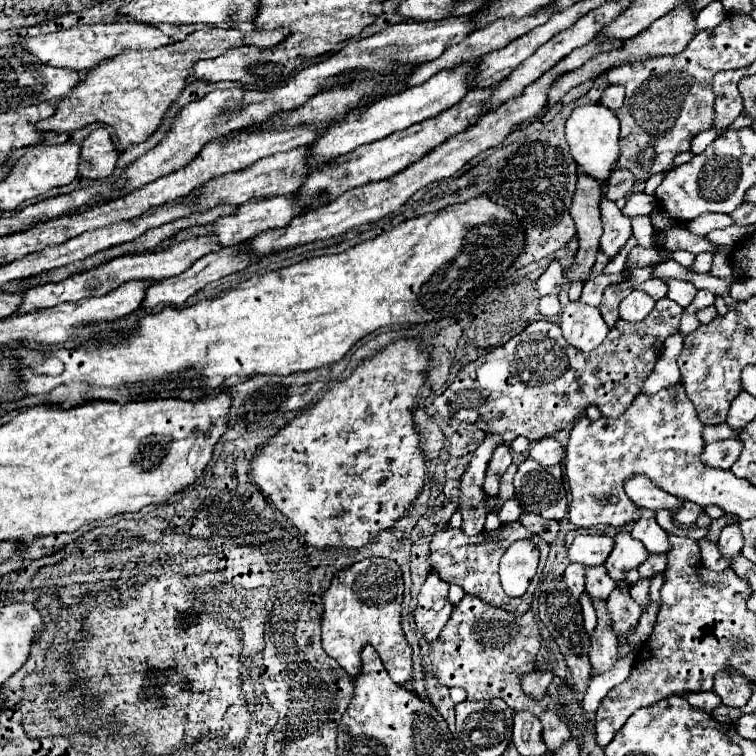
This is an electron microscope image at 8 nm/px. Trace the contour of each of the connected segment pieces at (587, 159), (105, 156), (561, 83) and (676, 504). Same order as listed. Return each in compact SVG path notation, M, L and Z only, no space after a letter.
M586 104L576 108L568 122L566 122L566 140L570 146L570 154L576 160L576 164L594 180L608 184L610 172L614 170L618 158L620 158L620 146L618 146L618 136L620 136L620 122L612 110L608 110L602 104Z
M106 128L94 130L82 144L82 164L80 176L90 180L108 178L116 170L118 152Z
M682 4L680 8L674 8L672 12L668 12L666 16L662 16L660 20L652 22L652 26L648 26L646 30L642 30L640 34L636 34L632 40L626 40L626 42L622 44L620 50L614 50L614 52L602 52L600 56L590 58L584 66L580 66L580 68L572 70L572 72L564 72L564 74L560 74L560 76L552 82L552 86L550 86L550 90L548 90L548 102L546 102L546 108L544 108L542 112L538 112L536 116L532 116L532 118L520 122L518 128L522 130L522 128L530 126L532 122L540 120L540 118L542 118L542 116L544 116L554 104L560 102L560 98L562 98L570 88L580 86L582 82L586 82L586 80L590 80L590 78L596 78L596 76L604 74L606 70L610 70L610 68L614 68L614 66L620 66L620 64L638 62L638 60L646 60L646 58L656 58L656 56L668 56L668 54L672 56L672 54L678 54L678 52L682 52L682 50L688 46L688 42L690 42L696 34L698 34L698 30L696 30L696 12L694 12L690 6L686 6L686 4Z
M634 476L624 482L626 496L638 506L648 510L678 510L682 506L682 500L670 496L668 492L662 492L660 488L654 488L646 476Z

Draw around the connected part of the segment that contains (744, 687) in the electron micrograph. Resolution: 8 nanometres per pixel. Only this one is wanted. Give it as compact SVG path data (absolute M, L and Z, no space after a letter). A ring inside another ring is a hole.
M718 672L718 676L714 678L714 688L712 692L716 696L720 696L722 704L732 706L732 708L742 708L752 692L754 692L754 684L744 678L742 674L726 674L726 672Z

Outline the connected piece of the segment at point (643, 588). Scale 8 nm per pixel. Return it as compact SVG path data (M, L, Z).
M640 580L640 582L636 582L632 588L630 588L630 596L642 606L642 608L648 608L652 602L650 602L650 598L648 598L648 588L650 588L650 582L646 582L646 580Z

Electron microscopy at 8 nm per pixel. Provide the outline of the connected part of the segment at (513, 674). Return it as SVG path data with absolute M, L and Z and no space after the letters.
M466 594L462 602L454 606L446 628L432 642L430 658L438 670L440 684L448 688L464 688L470 700L502 698L512 710L534 712L534 716L538 716L544 724L544 742L550 754L570 738L570 728L564 718L558 716L560 708L550 696L548 702L534 702L520 688L520 674L534 670L540 646L542 636L532 612L526 612L526 616L510 616L510 612L488 606L476 596Z

